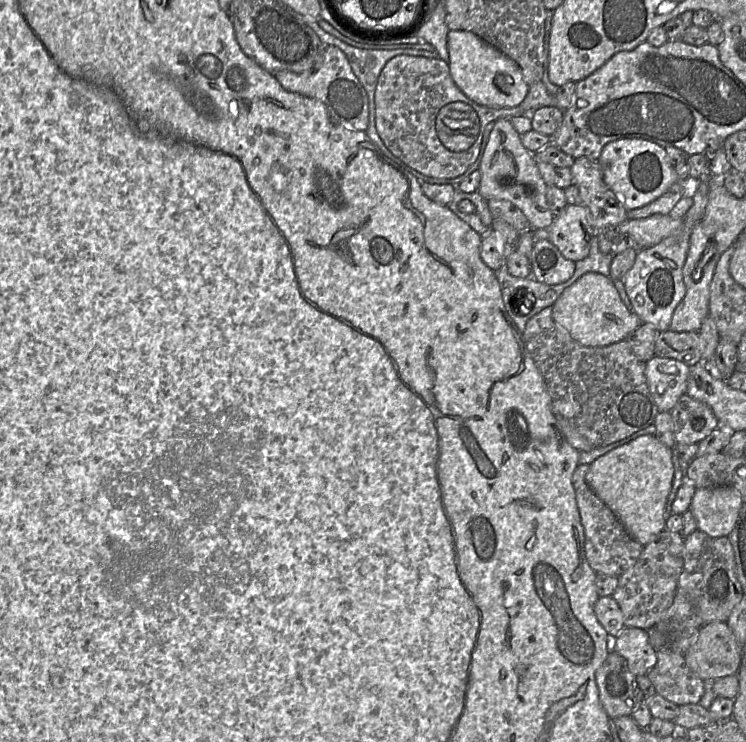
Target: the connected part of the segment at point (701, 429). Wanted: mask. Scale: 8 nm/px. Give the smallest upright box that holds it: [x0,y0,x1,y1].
[670,393,719,444]

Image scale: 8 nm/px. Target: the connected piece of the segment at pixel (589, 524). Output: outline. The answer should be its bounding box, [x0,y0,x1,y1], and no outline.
[572,464,644,577]

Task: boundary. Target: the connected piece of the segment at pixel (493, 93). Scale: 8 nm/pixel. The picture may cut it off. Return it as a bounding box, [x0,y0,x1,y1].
[447,30,530,108]

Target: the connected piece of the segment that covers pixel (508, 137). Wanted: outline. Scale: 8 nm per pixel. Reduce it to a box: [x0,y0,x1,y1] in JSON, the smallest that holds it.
[478,120,555,229]

